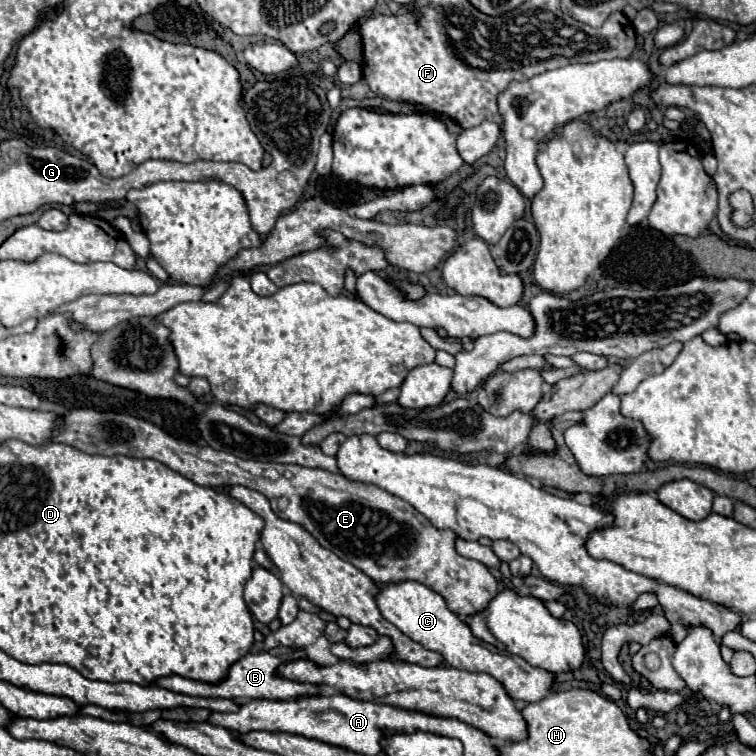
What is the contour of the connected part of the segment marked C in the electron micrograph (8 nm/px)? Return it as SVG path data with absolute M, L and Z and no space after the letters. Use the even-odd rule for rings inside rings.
M404 580L404 582L392 582L392 584L378 584L378 588L380 592L376 594L376 604L382 616L388 622L392 622L400 632L404 632L410 640L422 644L428 650L442 654L446 664L450 664L452 668L490 674L504 686L508 696L514 700L538 702L540 698L548 694L554 682L554 676L548 670L534 668L520 656L508 654L504 650L498 650L474 638L472 632L468 630L468 624L462 618L458 618L454 612L450 612L446 608L444 598L436 594L434 590L430 590L428 586L414 580Z

